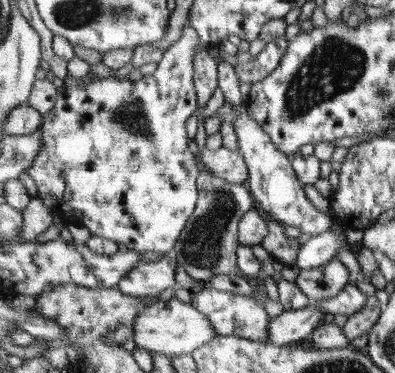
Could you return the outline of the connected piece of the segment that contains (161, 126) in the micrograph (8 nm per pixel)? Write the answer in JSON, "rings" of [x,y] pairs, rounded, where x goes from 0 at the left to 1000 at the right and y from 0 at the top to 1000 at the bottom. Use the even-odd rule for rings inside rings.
{"rings":[[[481,64],[466,67],[466,80],[453,110],[433,121],[418,137],[418,150],[400,169],[400,180],[385,201],[367,201],[349,220],[332,220],[324,209],[268,206],[241,209],[238,220],[205,225],[203,231],[170,231],[154,236],[139,290],[111,306],[106,332],[109,389],[84,429],[84,442],[73,448],[78,477],[94,491],[96,525],[114,536],[132,568],[149,579],[167,601],[215,606],[233,633],[251,633],[299,654],[316,654],[332,670],[349,676],[397,676],[397,681],[428,681],[443,665],[446,649],[456,643],[458,627],[473,606],[473,595],[494,568],[504,507],[499,477],[504,477],[504,434],[494,408],[478,402],[478,365],[473,365],[473,322],[496,306],[501,287],[501,255],[496,241],[496,172],[494,150],[504,123],[516,118],[504,99],[504,86]]]}

